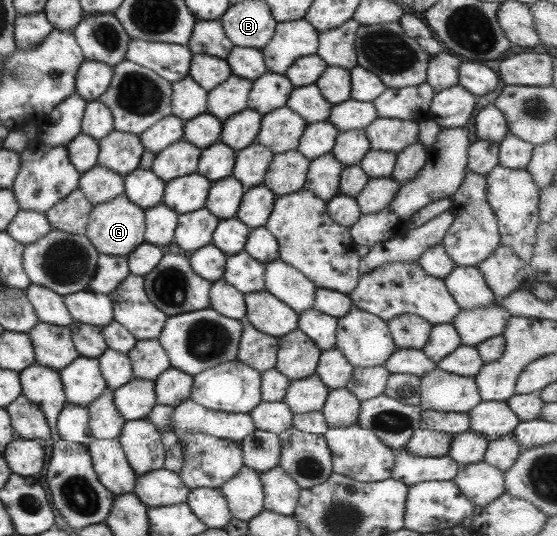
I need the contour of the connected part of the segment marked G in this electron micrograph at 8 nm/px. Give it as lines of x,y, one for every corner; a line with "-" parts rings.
124,194
108,202
94,205
87,218
87,231
84,236
98,253
126,256
133,248
144,242
144,210
131,203

